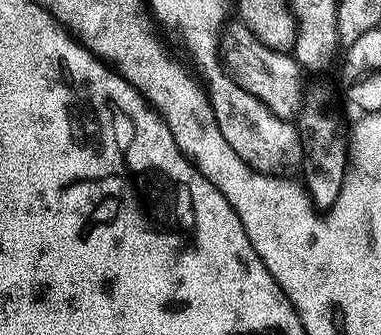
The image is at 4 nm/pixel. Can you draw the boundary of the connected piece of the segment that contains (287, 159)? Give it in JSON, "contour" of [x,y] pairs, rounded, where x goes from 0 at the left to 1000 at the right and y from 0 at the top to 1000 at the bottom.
{"contour":[[[630,275],[625,287],[588,313],[564,313],[570,379],[580,379],[580,403],[591,403],[601,439],[612,439],[612,451],[622,451],[622,463],[680,516],[753,522],[761,504],[782,507],[795,478],[782,382],[730,349],[693,301],[677,301],[664,284]]]}

